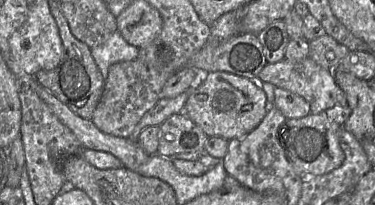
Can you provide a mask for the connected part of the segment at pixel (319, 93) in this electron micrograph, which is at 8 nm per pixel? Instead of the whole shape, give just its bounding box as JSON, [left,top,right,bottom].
[257,57,347,114]

